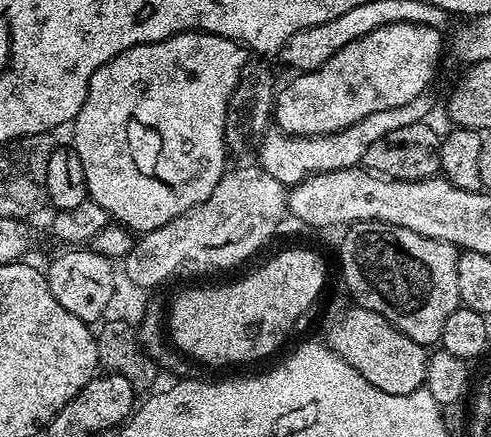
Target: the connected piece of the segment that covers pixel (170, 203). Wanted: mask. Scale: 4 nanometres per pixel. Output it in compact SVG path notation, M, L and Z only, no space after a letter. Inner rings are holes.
M183 31L157 43L128 46L125 51L118 53L118 57L114 57L106 65L98 68L94 77L90 77L86 101L82 101L82 109L78 109L70 127L72 130L71 146L78 153L78 161L82 161L82 173L86 173L89 200L102 205L102 209L106 209L109 217L132 233L158 229L192 210L199 203L204 203L206 197L214 193L218 181L226 170L224 130L227 127L227 107L230 105L231 95L240 83L240 74L243 73L243 67L247 65L249 58L248 48L234 42L233 39L223 39L220 35L211 35L205 31Z

